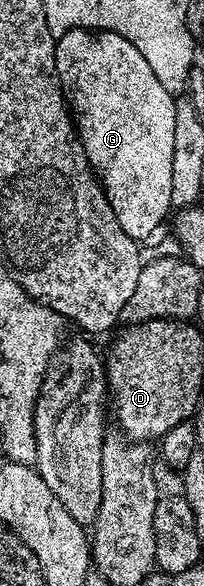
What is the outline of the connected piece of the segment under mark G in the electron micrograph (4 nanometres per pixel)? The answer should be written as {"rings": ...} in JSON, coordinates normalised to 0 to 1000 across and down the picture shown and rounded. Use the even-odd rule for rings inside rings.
{"rings":[[[363,46],[328,53],[324,58],[289,61],[275,70],[275,121],[294,126],[294,145],[314,150],[314,160],[343,177],[343,188],[363,198],[363,208],[382,225],[382,235],[412,259],[431,268],[431,282],[471,295],[490,317],[510,321],[534,350],[559,357],[559,363],[578,370],[578,384],[598,384],[598,391],[618,391],[618,398],[637,406],[672,411],[740,410],[765,392],[804,381],[824,360],[848,358],[838,346],[838,297],[848,294],[853,270],[853,206],[858,183],[868,171],[824,157],[824,142],[784,135],[755,118],[735,118],[716,97],[696,97],[696,90],[676,84],[657,84],[657,77],[637,70],[618,70],[608,60],[583,60],[525,49],[436,49],[422,46]]]}

